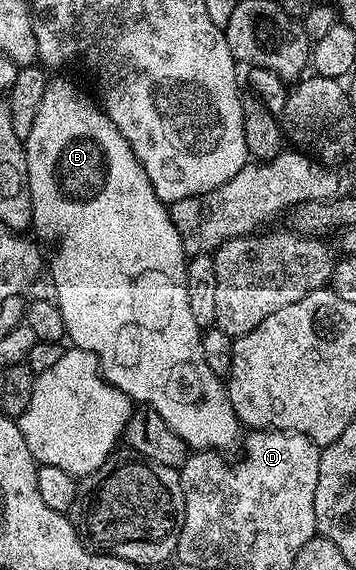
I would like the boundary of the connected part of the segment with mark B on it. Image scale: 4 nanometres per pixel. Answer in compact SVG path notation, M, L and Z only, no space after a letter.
M48 80L45 99L41 99L41 111L37 111L37 119L33 122L33 131L25 138L27 146L27 166L29 167L29 191L33 203L31 224L34 232L39 232L47 241L56 241L59 246L55 249L55 258L50 258L49 273L55 284L53 300L59 306L61 319L65 319L66 340L76 349L89 351L99 361L99 368L103 370L104 379L114 389L130 397L132 402L143 404L143 407L157 411L161 419L170 429L236 429L240 428L237 415L229 403L227 386L224 378L217 376L209 363L205 363L203 350L203 333L193 319L193 311L189 308L189 291L187 290L187 262L188 253L183 249L182 237L179 229L173 223L168 206L153 191L149 183L149 175L141 167L137 155L129 147L125 135L121 135L119 128L111 122L109 115L94 100L90 101L85 94L71 81Z

